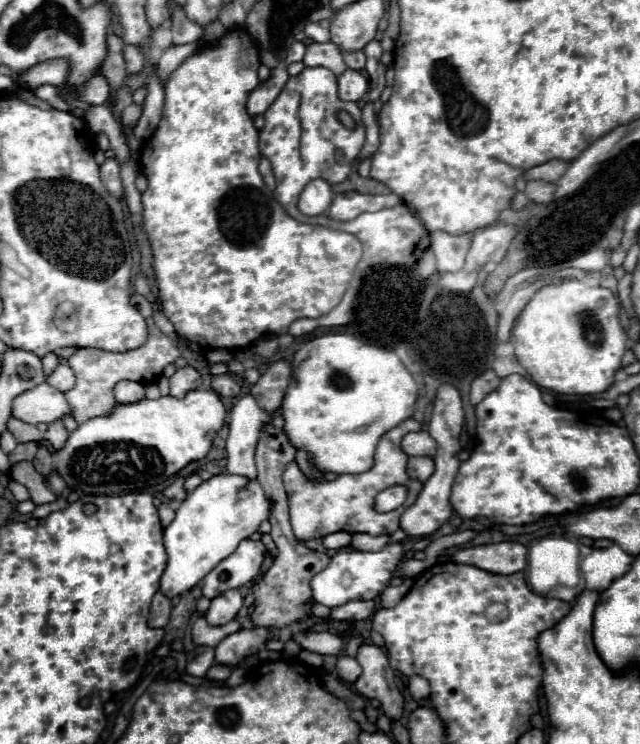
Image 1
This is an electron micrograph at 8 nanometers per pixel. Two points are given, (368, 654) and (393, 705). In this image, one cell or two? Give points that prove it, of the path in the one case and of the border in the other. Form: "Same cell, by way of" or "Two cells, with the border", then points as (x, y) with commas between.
Same cell, by way of (374, 680)

